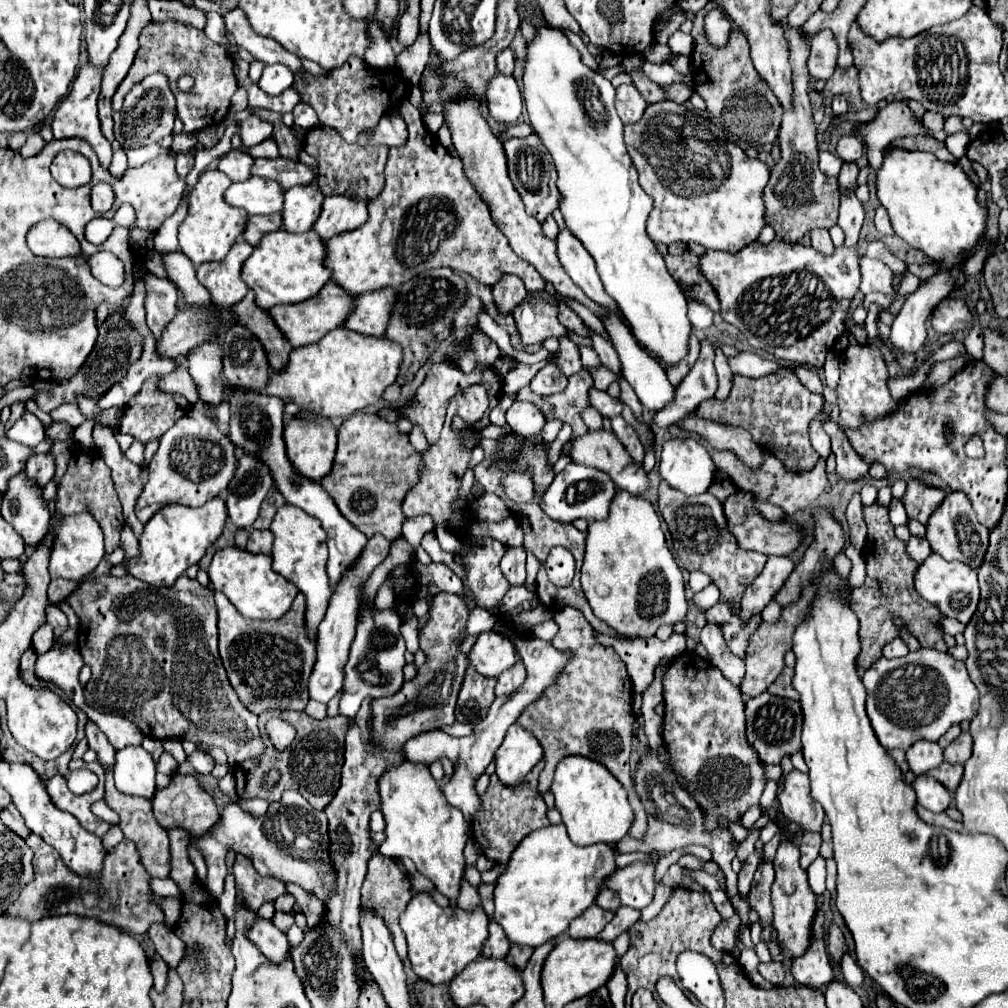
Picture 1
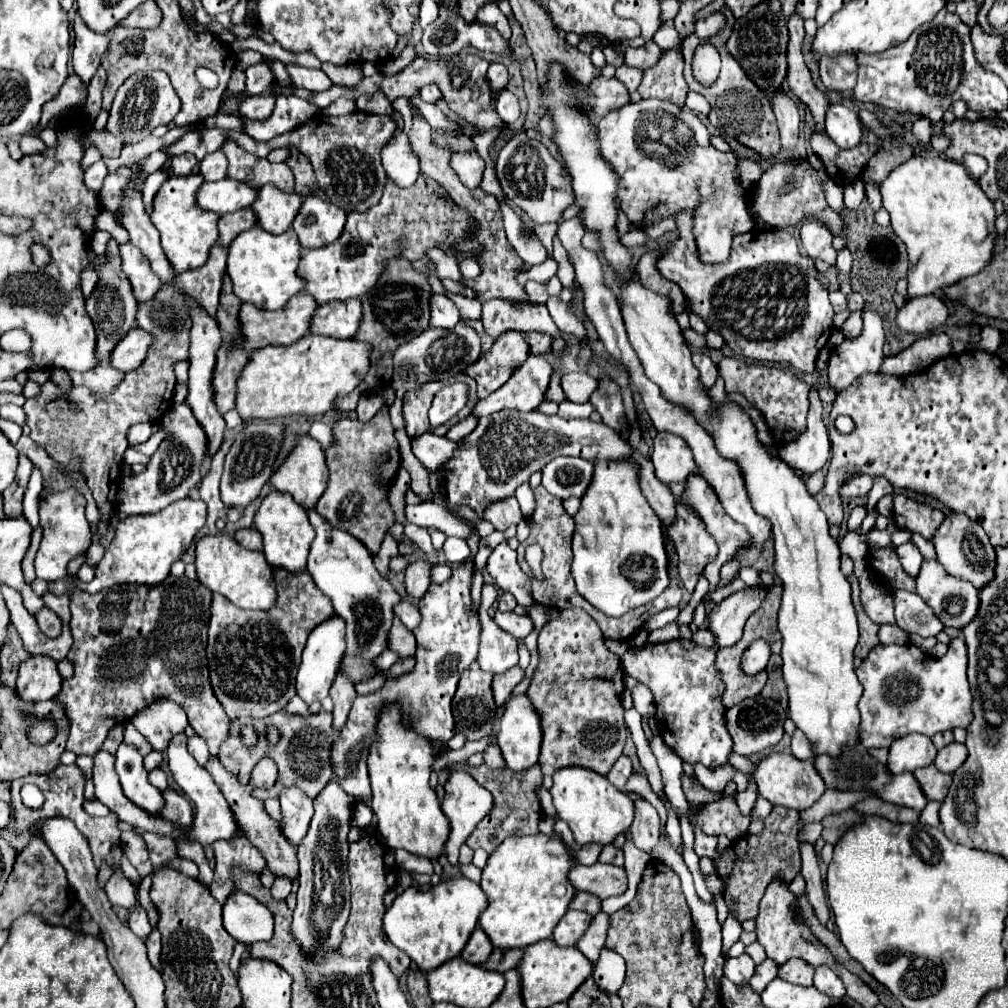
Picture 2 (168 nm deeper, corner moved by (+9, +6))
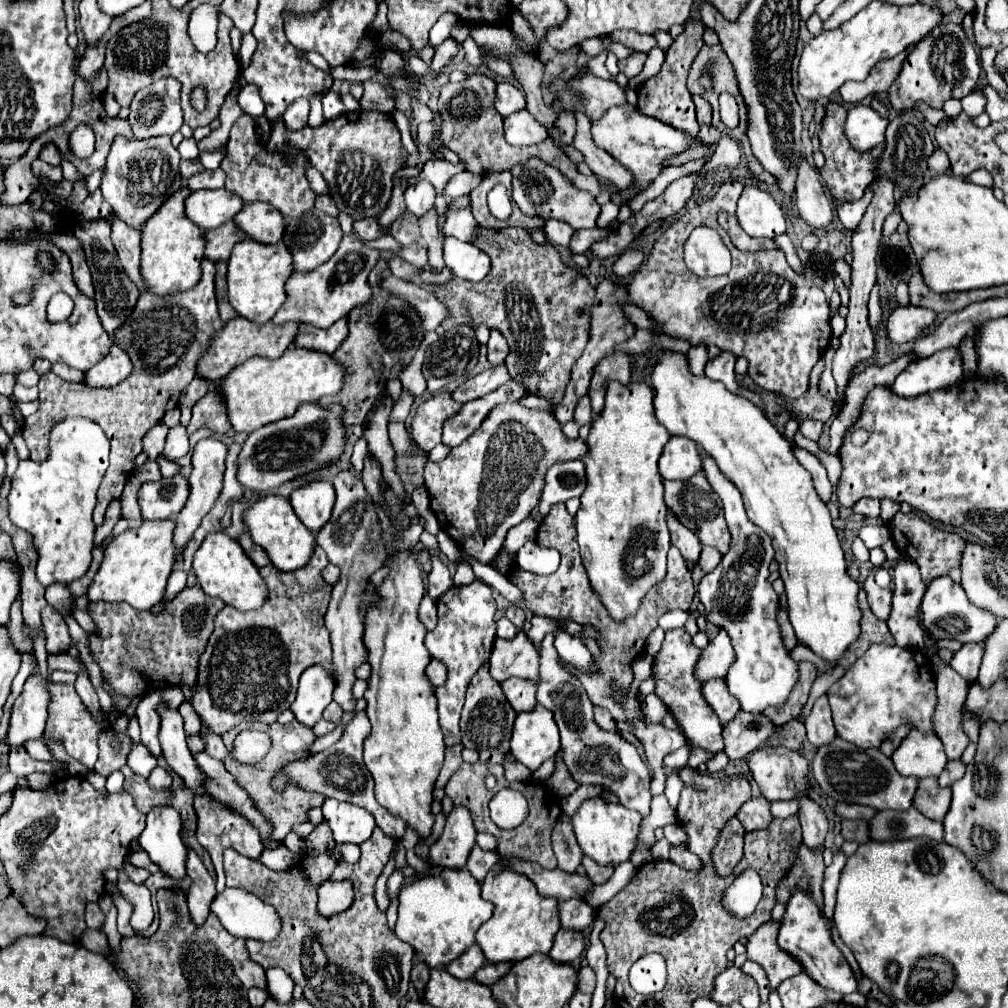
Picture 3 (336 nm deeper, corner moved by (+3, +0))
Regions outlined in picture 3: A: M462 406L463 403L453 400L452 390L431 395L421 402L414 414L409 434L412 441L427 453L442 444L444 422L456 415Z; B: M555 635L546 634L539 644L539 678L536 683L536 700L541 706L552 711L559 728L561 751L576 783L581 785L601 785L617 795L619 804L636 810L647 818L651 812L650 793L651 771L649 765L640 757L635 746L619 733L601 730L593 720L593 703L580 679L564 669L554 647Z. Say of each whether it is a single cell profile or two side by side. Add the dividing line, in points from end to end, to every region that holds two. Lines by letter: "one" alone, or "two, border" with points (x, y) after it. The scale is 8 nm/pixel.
A: one
B: one

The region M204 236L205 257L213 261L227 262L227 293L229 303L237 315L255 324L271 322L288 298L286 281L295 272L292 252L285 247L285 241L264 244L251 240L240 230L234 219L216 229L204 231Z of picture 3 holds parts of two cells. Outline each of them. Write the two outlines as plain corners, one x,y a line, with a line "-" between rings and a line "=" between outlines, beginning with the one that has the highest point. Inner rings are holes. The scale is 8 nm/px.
234,219
216,229
204,231
204,236
205,257
209,260
227,263
234,246
249,237
240,230
=
248,237
234,246
227,263
227,293
230,305
237,315
255,324
271,322
288,298
286,281
293,272
292,252
285,247
284,240
277,244
264,244

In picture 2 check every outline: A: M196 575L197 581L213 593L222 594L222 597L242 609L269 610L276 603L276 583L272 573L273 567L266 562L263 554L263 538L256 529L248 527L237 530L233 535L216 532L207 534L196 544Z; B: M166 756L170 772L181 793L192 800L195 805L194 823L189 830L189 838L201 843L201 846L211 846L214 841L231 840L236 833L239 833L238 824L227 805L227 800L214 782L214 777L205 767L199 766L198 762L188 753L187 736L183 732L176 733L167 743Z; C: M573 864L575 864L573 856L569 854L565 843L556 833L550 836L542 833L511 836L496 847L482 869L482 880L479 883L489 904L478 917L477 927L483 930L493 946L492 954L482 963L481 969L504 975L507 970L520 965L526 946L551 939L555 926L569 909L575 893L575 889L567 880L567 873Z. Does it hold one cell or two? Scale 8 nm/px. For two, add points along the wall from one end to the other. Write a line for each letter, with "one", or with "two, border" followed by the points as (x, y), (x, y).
A: two, border (233, 535), (233, 538), (243, 547), (262, 551)
B: one
C: two, border (493, 949), (508, 948), (522, 949)

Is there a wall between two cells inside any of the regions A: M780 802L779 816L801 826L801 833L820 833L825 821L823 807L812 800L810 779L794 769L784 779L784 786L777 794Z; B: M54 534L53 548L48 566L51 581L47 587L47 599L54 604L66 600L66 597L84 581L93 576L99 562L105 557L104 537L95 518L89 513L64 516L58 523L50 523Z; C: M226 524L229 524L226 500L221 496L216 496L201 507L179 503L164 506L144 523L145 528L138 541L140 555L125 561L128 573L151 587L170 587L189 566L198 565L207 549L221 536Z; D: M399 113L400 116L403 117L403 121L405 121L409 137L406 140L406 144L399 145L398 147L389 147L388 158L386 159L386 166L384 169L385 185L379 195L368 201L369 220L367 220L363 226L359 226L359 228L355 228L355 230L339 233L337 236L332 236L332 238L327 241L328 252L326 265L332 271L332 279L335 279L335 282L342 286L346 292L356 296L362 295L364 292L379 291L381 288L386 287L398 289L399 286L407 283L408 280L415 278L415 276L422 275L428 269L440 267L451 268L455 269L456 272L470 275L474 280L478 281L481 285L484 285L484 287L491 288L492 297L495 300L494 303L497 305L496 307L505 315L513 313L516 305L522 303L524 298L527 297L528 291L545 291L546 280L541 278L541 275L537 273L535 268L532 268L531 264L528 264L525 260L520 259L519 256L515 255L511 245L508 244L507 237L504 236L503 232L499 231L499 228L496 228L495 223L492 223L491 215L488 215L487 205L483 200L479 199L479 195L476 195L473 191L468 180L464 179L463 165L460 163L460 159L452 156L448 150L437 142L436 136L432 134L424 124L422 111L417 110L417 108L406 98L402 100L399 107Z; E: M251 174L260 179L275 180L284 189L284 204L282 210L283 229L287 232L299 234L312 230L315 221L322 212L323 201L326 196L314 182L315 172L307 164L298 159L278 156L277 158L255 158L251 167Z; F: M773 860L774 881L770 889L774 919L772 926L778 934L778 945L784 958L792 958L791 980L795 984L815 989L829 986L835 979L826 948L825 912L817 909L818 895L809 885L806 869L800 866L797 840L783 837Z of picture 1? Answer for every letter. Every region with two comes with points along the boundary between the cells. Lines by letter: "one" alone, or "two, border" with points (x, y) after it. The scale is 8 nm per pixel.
A: one
B: two, border (52, 579), (63, 577), (75, 581), (83, 580)
C: one
D: two, border (491, 287), (503, 273), (510, 272), (514, 273), (522, 281), (527, 291)
E: two, border (314, 182), (294, 185), (284, 190)
F: two, border (817, 909), (811, 918), (811, 933), (805, 951), (792, 959)

